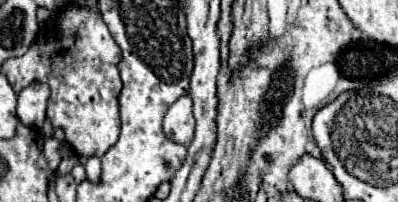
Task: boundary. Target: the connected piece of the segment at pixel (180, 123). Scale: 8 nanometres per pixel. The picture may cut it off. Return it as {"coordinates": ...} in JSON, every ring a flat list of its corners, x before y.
{"coordinates":[[184,95,176,103,172,103,172,107,168,107,164,115,164,133,172,137,176,143,188,147,194,129,196,129,196,119,192,115,192,99]]}

